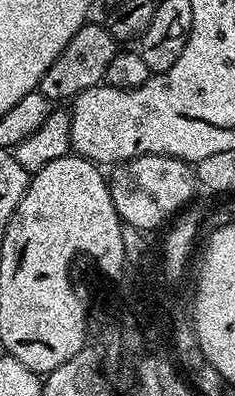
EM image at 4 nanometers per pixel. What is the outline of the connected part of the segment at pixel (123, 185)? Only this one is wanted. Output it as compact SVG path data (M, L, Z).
M141 155L128 161L121 161L109 173L111 198L113 207L117 211L124 226L140 231L147 229L162 230L176 216L178 209L183 209L191 201L191 196L197 190L194 168L188 162L176 157L162 157L161 155Z

